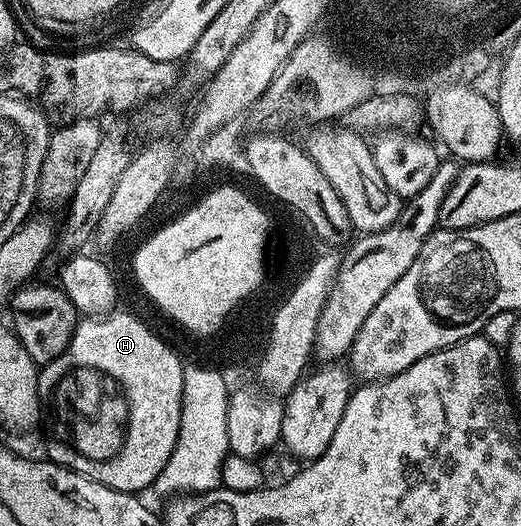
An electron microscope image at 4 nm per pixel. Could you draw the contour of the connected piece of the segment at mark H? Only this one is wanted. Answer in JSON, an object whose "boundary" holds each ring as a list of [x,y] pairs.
{"boundary":[[[112,311],[106,315],[87,315],[80,320],[73,331],[73,339],[69,339],[69,347],[65,347],[65,351],[57,359],[53,359],[48,365],[42,366],[39,374],[39,391],[47,391],[69,367],[73,365],[97,365],[103,367],[107,371],[111,371],[113,375],[117,375],[129,391],[129,395],[135,399],[141,399],[141,411],[147,411],[147,427],[143,421],[141,427],[141,453],[127,453],[121,455],[117,459],[121,461],[111,461],[111,465],[95,465],[89,471],[89,479],[93,479],[97,483],[101,483],[101,479],[113,479],[107,481],[105,487],[113,487],[122,493],[138,494],[139,489],[151,489],[161,471],[169,462],[169,457],[174,451],[174,445],[178,441],[179,424],[182,417],[182,399],[183,399],[183,368],[184,362],[179,362],[179,357],[142,321],[142,316],[134,317],[131,313],[119,313],[120,311]]]}

